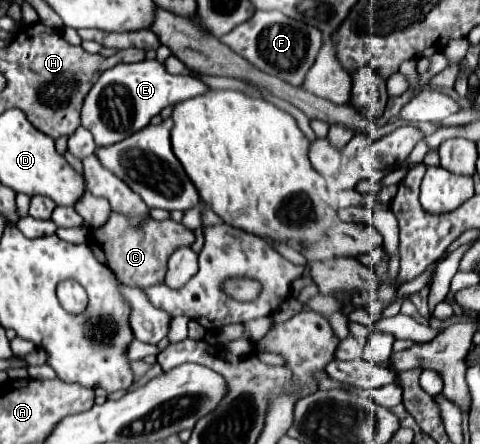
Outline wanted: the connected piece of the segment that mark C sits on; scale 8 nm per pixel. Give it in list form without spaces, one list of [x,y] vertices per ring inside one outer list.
[[[111,212],[109,220],[103,226],[89,230],[87,242],[93,256],[101,264],[109,266],[125,286],[149,288],[155,284],[165,284],[169,256],[173,254],[173,250],[177,250],[177,246],[193,244],[195,236],[191,230],[187,230],[185,226],[181,226],[171,218],[161,222],[145,218],[139,226],[133,226],[125,214]]]

